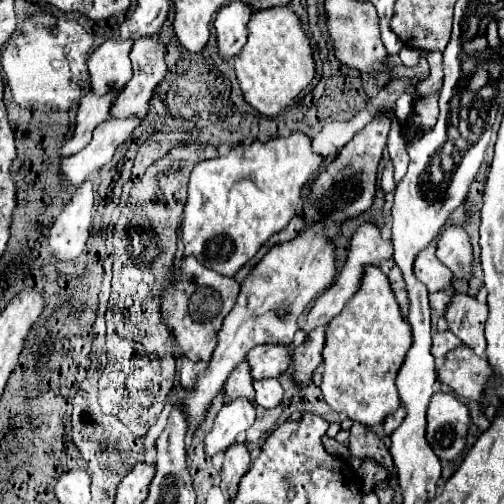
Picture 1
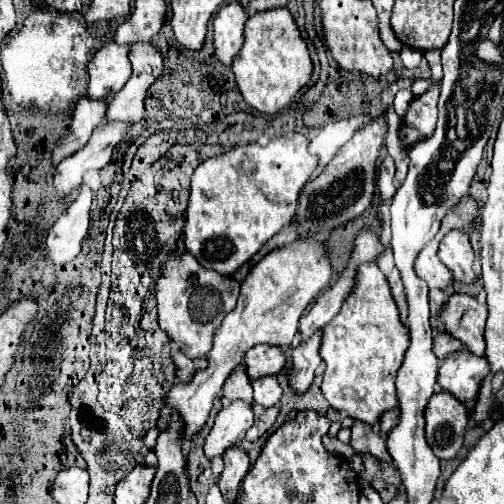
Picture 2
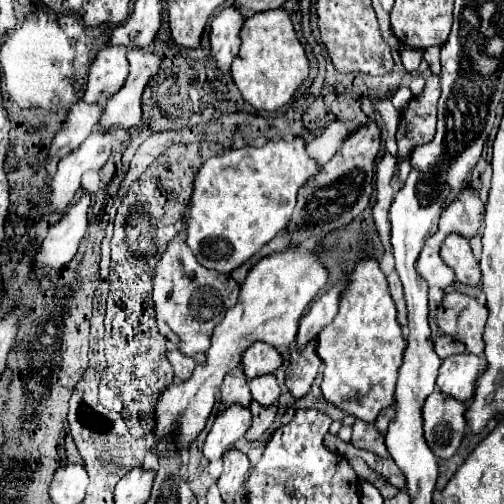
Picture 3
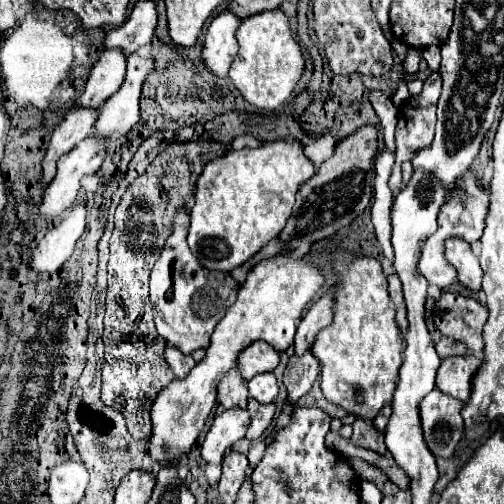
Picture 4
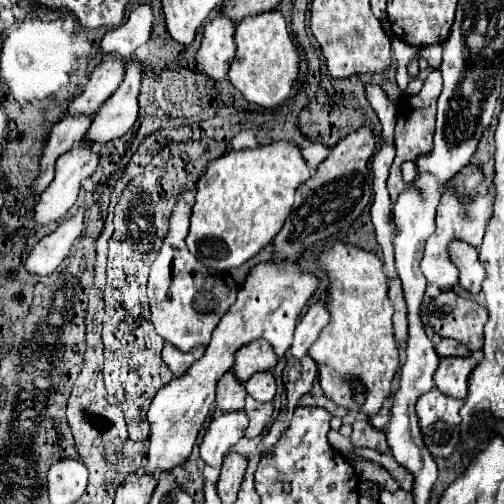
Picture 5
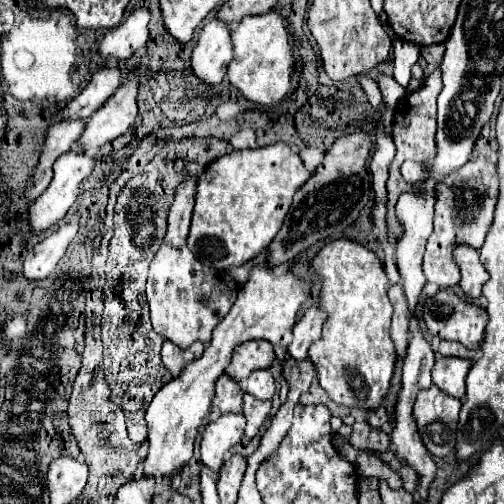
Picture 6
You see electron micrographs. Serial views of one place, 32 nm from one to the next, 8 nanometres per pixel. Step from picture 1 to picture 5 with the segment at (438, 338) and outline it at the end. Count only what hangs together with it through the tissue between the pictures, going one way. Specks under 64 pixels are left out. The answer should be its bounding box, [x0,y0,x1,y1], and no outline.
[436,338,472,358]

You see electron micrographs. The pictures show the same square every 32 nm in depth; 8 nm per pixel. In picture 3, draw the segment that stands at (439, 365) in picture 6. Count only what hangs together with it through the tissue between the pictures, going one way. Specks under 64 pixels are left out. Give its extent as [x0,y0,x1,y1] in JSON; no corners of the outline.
[436,352,486,402]

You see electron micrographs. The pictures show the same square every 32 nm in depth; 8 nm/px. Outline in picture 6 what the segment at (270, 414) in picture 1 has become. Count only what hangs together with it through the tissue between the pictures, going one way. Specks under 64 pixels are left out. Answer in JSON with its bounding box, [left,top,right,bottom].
[242,394,272,438]

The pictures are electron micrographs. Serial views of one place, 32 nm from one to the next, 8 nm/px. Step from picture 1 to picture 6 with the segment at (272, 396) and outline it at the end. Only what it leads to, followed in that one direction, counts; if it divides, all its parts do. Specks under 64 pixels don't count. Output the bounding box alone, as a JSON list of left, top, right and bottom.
[244,370,276,400]

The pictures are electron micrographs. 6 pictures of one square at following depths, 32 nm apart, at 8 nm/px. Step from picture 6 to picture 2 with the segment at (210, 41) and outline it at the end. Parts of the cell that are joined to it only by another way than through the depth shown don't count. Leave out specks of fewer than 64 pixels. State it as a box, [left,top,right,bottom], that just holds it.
[214,2,248,66]

